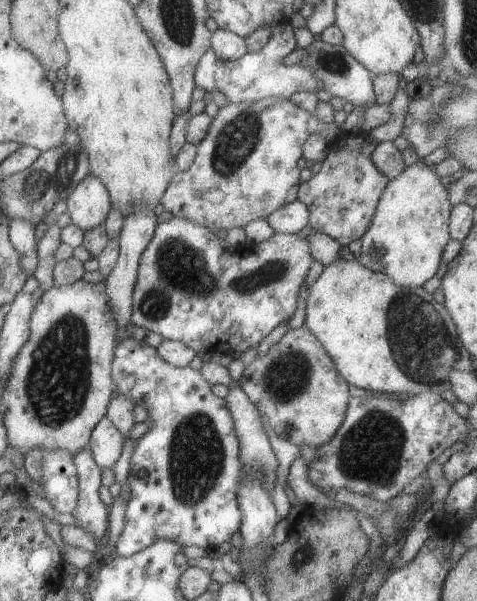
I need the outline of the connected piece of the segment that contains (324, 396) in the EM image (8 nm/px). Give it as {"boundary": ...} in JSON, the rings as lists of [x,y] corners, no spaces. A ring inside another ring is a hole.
{"boundary":[[[304,324],[297,329],[288,330],[263,356],[255,356],[249,366],[243,369],[239,380],[240,389],[259,413],[267,416],[268,424],[275,434],[298,447],[307,445],[316,449],[327,442],[343,422],[350,397],[348,382],[337,372],[331,357]]]}

